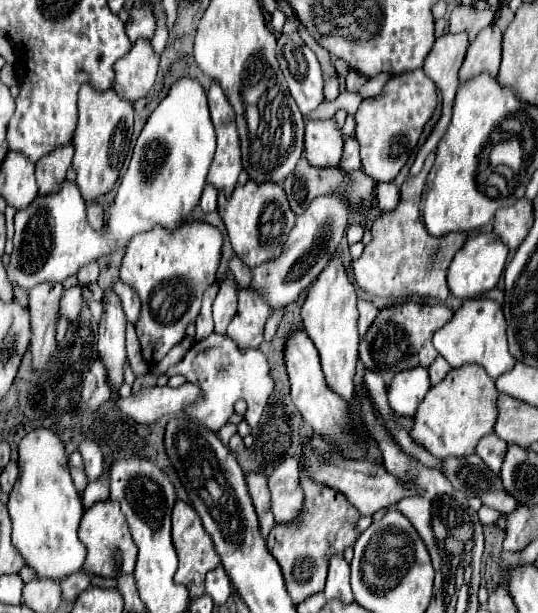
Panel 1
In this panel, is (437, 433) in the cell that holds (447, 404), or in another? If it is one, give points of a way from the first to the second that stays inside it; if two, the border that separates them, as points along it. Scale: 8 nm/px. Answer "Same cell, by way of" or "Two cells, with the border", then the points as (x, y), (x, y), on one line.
Same cell, by way of (435, 417)

